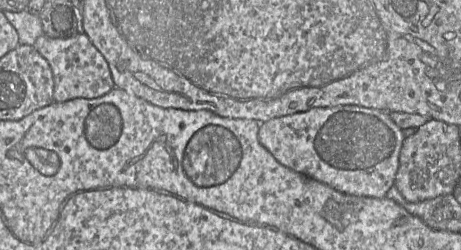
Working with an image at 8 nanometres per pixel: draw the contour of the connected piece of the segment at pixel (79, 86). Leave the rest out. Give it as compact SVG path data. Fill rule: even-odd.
M79 32L69 38L40 36L34 43L35 49L48 61L54 77L54 101L64 102L74 98L96 98L114 88L108 62L89 37Z

